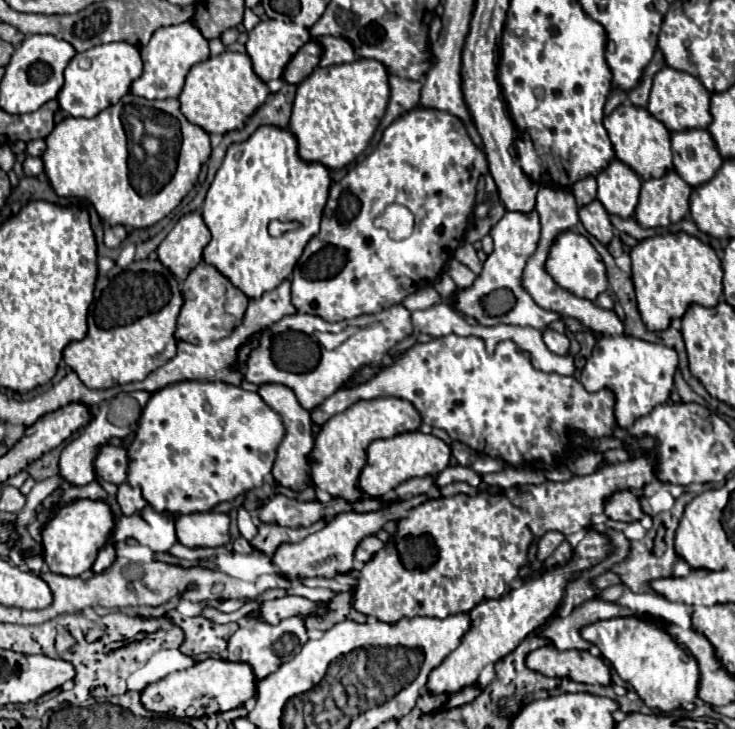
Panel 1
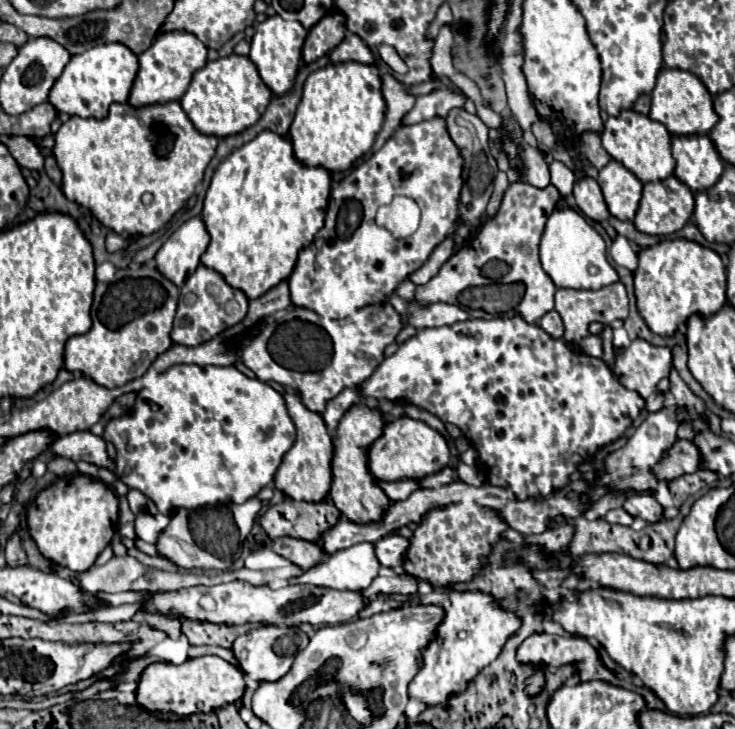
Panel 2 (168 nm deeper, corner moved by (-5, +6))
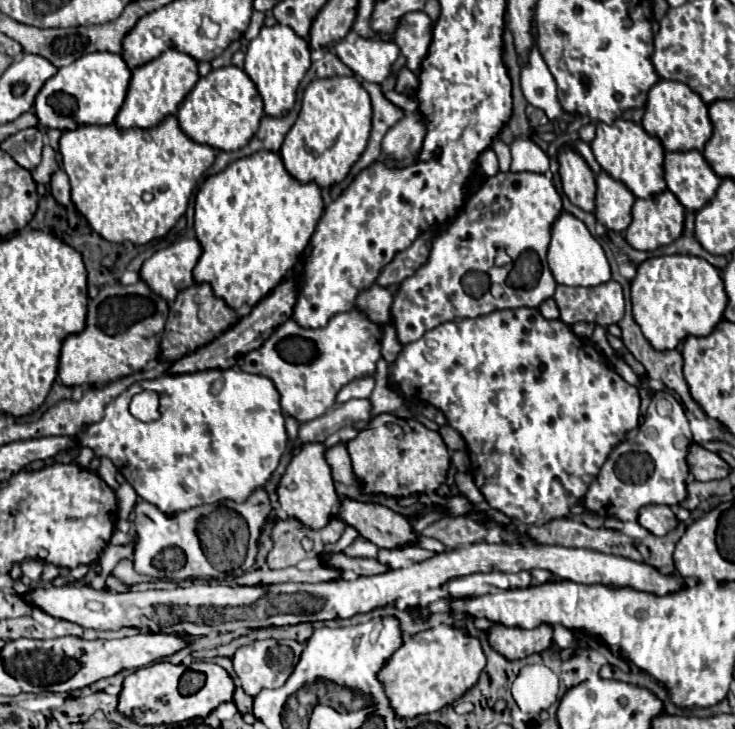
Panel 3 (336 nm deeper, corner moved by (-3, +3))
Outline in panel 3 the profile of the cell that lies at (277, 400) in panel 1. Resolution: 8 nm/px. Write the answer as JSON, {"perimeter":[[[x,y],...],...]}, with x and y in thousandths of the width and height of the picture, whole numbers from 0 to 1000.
{"perimeter":[[[400,608],[400,613],[405,621],[397,624],[381,663],[378,663],[378,687],[384,693],[384,698],[392,704],[392,709],[405,712],[411,720],[422,723],[422,726],[435,726],[441,723],[449,709],[452,709],[452,698],[463,690],[457,671],[454,671],[454,657],[452,657],[452,646],[449,638],[444,635],[444,613],[441,608]]]}

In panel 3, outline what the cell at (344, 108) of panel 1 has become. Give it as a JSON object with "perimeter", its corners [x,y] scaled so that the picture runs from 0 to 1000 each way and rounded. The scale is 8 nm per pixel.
{"perimeter":[[[444,106],[444,108],[427,108],[411,136],[411,150],[405,155],[405,163],[400,174],[392,180],[386,199],[381,204],[381,215],[392,232],[392,237],[405,246],[408,251],[430,248],[435,257],[449,257],[454,251],[463,251],[473,237],[476,229],[487,221],[493,207],[501,199],[501,188],[506,180],[506,141],[501,125],[493,119],[487,106]]]}

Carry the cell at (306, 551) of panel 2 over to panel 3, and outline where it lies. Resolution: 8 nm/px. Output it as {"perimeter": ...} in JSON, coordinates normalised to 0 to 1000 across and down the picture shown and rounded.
{"perimeter":[[[441,756],[441,759],[433,761],[433,770],[441,778],[460,781],[463,794],[484,794],[490,789],[514,789],[514,786],[528,783],[512,767],[482,767],[482,764],[473,764],[471,759],[446,759],[446,756]]]}

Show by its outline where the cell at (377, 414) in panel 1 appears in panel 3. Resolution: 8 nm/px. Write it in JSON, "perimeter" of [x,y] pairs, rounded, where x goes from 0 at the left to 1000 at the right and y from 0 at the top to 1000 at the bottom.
{"perimeter":[[[465,682],[460,709],[471,720],[482,723],[490,737],[522,753],[555,748],[566,739],[558,715],[517,690]]]}

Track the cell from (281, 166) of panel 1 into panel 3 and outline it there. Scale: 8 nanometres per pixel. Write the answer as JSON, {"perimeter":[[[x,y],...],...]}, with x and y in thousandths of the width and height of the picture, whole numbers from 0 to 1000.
{"perimeter":[[[351,207],[337,215],[316,221],[305,235],[283,243],[267,267],[267,325],[275,336],[275,353],[264,366],[267,388],[286,388],[291,402],[302,407],[313,421],[327,424],[332,416],[348,418],[376,391],[386,385],[400,364],[414,350],[422,325],[435,303],[441,276],[435,257],[424,251],[405,251],[386,229],[384,218],[373,207]]]}

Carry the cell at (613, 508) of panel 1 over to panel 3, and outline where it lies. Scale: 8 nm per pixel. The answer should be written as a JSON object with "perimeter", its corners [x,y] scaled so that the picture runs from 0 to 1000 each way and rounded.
{"perimeter":[[[879,693],[868,704],[868,717],[890,734],[906,734],[922,720],[917,704],[909,693]]]}

